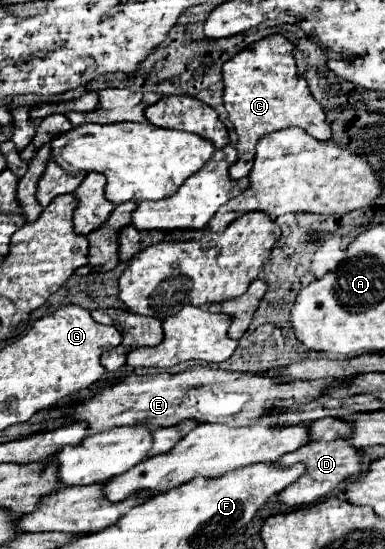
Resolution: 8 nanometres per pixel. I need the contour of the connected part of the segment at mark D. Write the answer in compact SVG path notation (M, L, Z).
M322 418L308 426L308 434L310 434L310 440L304 446L300 446L296 452L284 454L278 460L280 468L294 466L294 464L306 466L306 472L302 474L302 478L298 478L296 482L292 482L292 486L286 486L286 490L280 492L280 502L286 506L314 504L316 500L326 496L330 490L334 490L342 480L360 474L360 464L362 464L360 452L352 448L346 438L350 434L350 426L346 422L336 420L336 418Z

